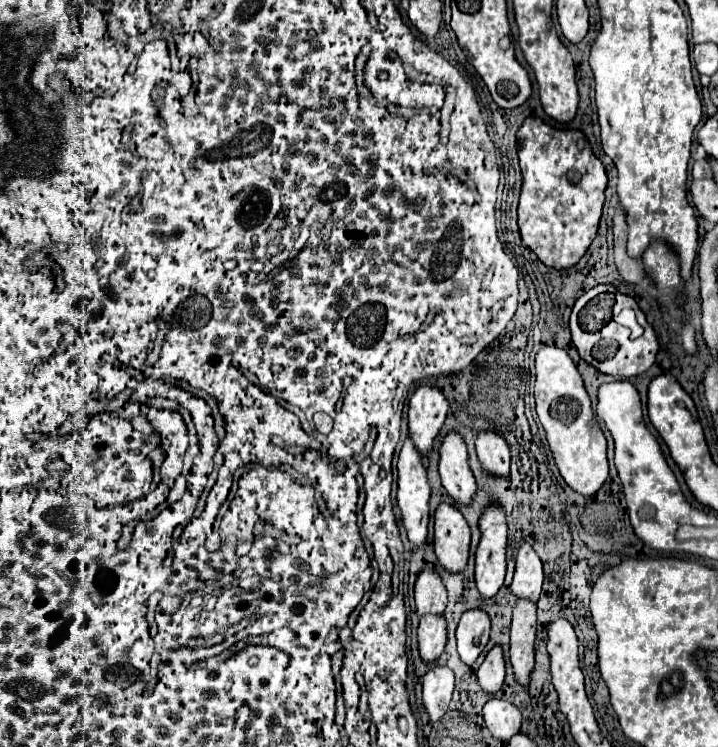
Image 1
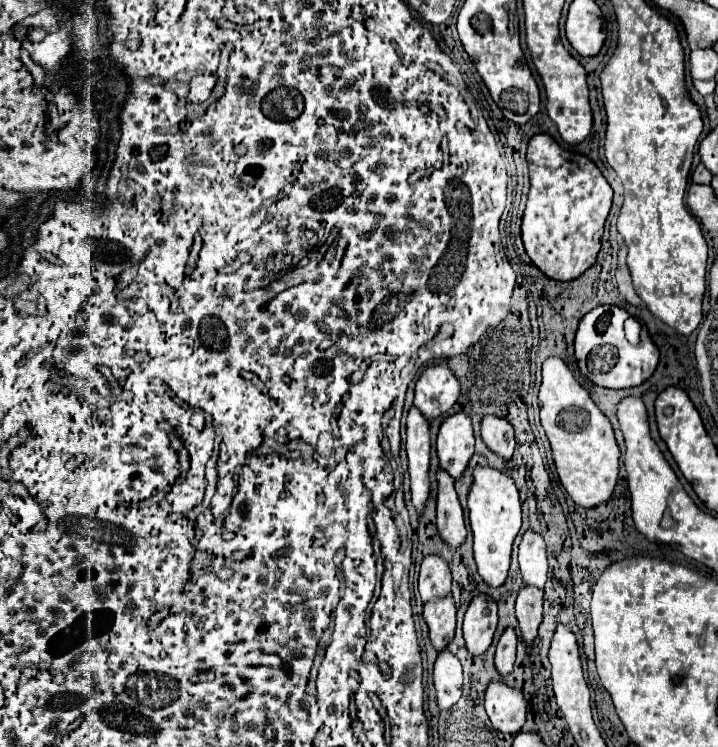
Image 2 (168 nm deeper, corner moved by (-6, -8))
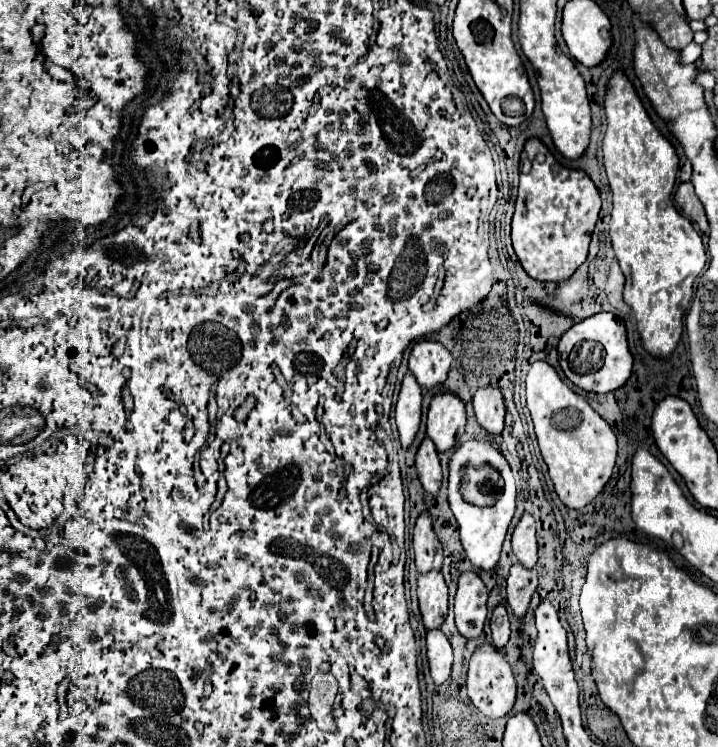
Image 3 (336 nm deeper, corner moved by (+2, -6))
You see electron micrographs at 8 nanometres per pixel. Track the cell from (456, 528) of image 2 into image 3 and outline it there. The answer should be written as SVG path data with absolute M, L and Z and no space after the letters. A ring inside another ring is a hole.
M426 435L416 451L416 469L418 477L428 493L438 493L440 483L442 483L442 469L440 469L440 459L434 441Z

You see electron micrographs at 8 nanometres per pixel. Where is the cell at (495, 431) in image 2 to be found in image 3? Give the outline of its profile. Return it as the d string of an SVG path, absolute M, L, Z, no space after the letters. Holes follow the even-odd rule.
M496 385L478 387L472 397L472 403L474 403L474 413L478 423L492 435L502 433L506 411L504 411L504 397L500 387Z

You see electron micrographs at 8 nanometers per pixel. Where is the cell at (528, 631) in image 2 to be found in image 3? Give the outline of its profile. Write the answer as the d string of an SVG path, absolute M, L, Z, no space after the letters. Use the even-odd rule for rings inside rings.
M514 563L510 567L506 601L518 619L522 619L526 615L526 609L536 591L536 585L538 585L538 575L534 569L524 569L524 565L520 565L520 563Z

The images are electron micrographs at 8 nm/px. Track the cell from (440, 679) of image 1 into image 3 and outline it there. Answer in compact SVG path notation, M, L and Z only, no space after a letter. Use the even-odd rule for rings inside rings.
M430 629L426 635L426 647L428 647L430 675L436 685L442 685L444 681L450 679L450 667L452 667L450 641L440 629Z

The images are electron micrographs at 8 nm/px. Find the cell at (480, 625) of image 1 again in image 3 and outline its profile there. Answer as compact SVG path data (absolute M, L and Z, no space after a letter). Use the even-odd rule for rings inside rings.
M464 571L458 579L458 591L454 597L456 627L466 639L482 635L486 621L486 585L474 571Z

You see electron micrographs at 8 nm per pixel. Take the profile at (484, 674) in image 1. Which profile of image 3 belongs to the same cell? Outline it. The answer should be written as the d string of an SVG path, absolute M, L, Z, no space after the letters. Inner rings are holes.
M504 605L494 607L490 627L492 627L492 643L498 649L502 649L508 643L508 637L510 637L510 621L508 621L508 613L506 613Z

